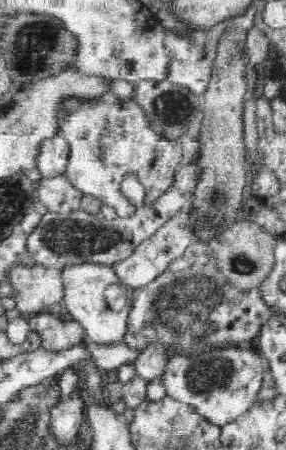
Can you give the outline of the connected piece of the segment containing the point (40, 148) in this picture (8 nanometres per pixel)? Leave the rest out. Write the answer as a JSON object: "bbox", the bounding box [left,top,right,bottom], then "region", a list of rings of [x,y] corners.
{"bbox":[35,135,67,178],"region":[[[57,135],[47,136],[36,147],[35,167],[42,178],[55,178],[64,174],[67,156],[67,142]]]}

